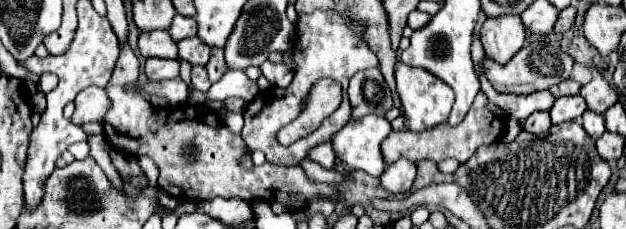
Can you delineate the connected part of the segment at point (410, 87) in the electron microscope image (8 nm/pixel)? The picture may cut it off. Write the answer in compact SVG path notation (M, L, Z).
M398 63L396 85L398 85L398 95L400 95L404 111L406 111L406 123L408 123L410 131L432 129L432 127L448 121L448 115L450 115L450 109L454 103L454 93L452 93L452 87L446 85L442 79L438 79L436 75L432 75L426 69L408 67L404 63Z

